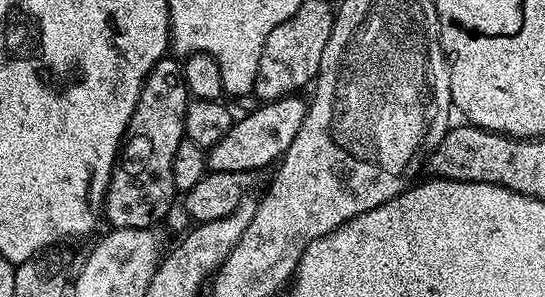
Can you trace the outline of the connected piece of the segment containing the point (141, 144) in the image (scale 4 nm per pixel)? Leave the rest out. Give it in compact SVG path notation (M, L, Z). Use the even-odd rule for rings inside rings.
M166 55L150 71L138 99L138 107L128 124L127 134L122 142L120 156L112 171L112 178L104 196L103 216L108 217L112 229L151 229L172 209L172 200L178 197L174 183L174 155L180 142L185 140L184 116L190 100L188 80L184 78L184 65L177 58Z

